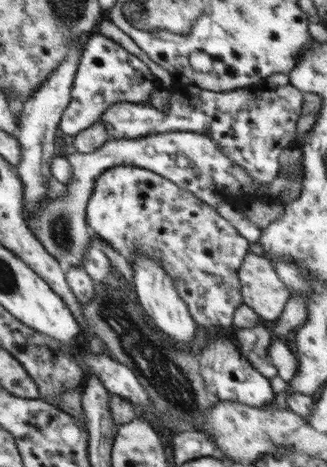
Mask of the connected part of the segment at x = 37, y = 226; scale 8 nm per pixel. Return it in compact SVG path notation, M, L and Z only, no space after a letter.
M170 131L142 138L110 139L92 153L74 151L66 155L72 166L72 179L66 183L68 193L64 197L53 196L50 201L44 201L40 205L40 211L34 215L30 215L28 207L23 205L23 213L26 215L28 227L34 231L49 253L59 261L66 261L70 266L83 266L88 246L93 243L90 225L87 223L87 206L93 197L96 181L104 170L120 164L132 164L156 172L216 208L224 203L242 205L251 199L287 204L296 201L303 191L303 175L298 167L302 155L303 148L300 143L294 142L286 146L279 155L281 166L278 176L272 180L271 187L260 187L248 174L247 168L234 162L216 140L199 132Z

